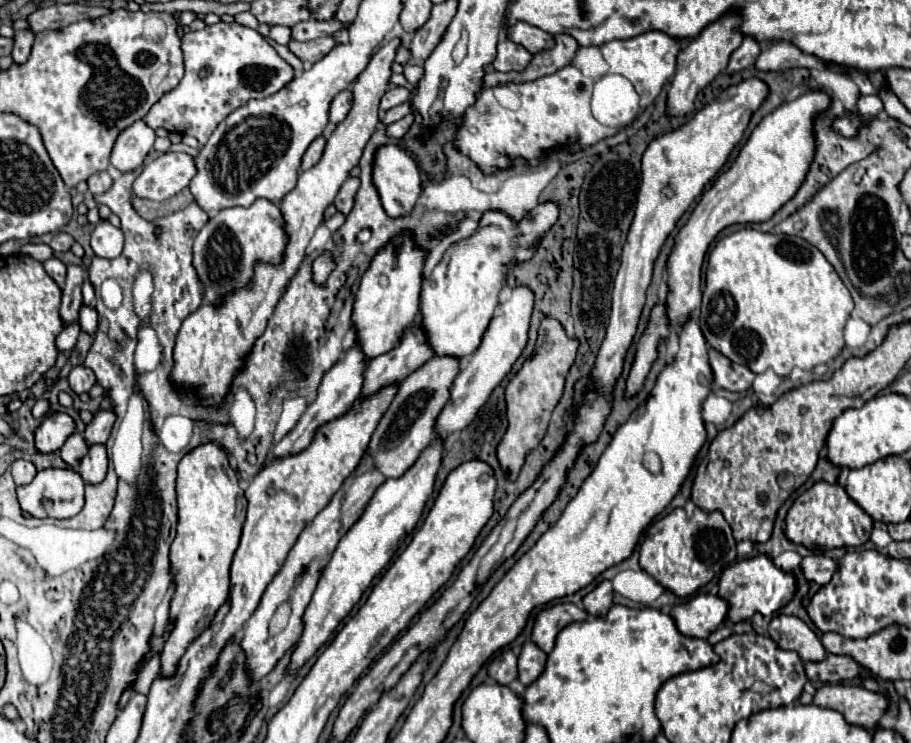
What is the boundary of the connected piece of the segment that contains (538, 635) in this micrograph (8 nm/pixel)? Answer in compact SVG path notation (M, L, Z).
M557 603L537 613L531 641L537 643L545 653L551 653L557 633L575 621L585 621L589 615L585 609L579 609L575 603Z

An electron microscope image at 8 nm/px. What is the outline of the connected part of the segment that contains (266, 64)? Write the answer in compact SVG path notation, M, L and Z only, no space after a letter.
M239 23L205 25L201 31L187 31L181 37L185 75L175 89L165 93L145 115L153 129L163 127L171 133L193 135L201 145L215 127L249 99L263 99L283 89L295 75L293 67L255 29Z

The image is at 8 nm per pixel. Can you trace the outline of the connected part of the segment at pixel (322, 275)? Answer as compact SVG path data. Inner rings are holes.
M323 251L319 257L315 257L313 265L313 283L319 285L319 287L325 287L325 281L329 277L329 273L335 269L335 259L329 251Z

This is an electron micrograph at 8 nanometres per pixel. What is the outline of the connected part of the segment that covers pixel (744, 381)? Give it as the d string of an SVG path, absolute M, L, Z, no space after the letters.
M709 349L709 365L713 371L713 383L727 391L747 391L755 379L755 373L745 367L731 363L727 357L721 357L715 349Z

